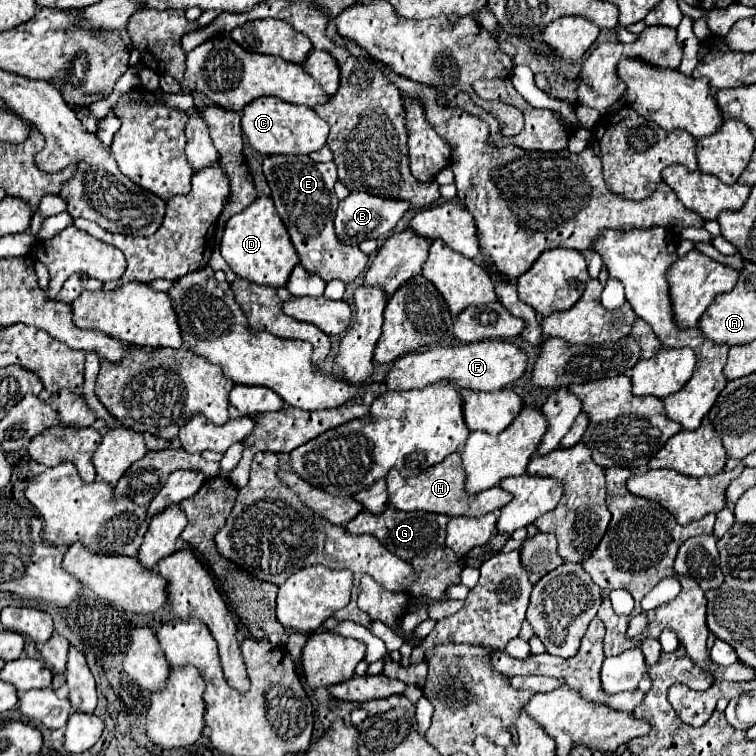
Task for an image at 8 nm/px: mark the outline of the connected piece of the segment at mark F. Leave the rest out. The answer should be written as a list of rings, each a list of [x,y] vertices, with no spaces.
[[[489,339],[467,343],[459,347],[433,347],[429,351],[415,351],[399,357],[393,369],[385,377],[385,385],[389,391],[403,391],[403,389],[421,389],[429,383],[449,379],[463,389],[475,391],[497,391],[503,389],[507,383],[519,379],[525,371],[527,355],[517,347],[503,339]]]

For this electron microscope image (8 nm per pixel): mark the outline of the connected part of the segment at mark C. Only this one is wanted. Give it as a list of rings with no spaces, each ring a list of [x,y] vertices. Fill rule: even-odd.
[[[261,97],[251,101],[243,109],[241,129],[243,135],[249,139],[251,147],[263,155],[313,153],[325,145],[329,135],[329,125],[313,109],[291,105],[277,97]]]

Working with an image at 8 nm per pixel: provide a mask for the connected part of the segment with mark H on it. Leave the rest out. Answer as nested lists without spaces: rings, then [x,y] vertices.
[[[453,453],[449,455],[443,463],[429,467],[427,471],[415,475],[415,477],[401,477],[395,469],[391,469],[385,477],[387,481],[387,493],[389,493],[389,503],[399,509],[399,511],[429,511],[429,513],[445,513],[449,517],[455,517],[453,513],[457,513],[459,517],[481,517],[489,511],[501,509],[501,505],[505,505],[505,501],[509,501],[509,495],[499,489],[487,489],[475,495],[465,493],[463,489],[463,469],[461,469],[461,455]]]

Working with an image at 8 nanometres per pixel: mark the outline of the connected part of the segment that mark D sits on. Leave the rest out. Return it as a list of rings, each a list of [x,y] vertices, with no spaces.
[[[259,197],[257,201],[253,201],[253,205],[247,205],[241,213],[233,215],[225,223],[221,255],[237,277],[245,277],[253,283],[269,287],[283,287],[289,279],[291,269],[299,263],[297,251],[289,241],[289,233],[279,219],[271,197]]]

